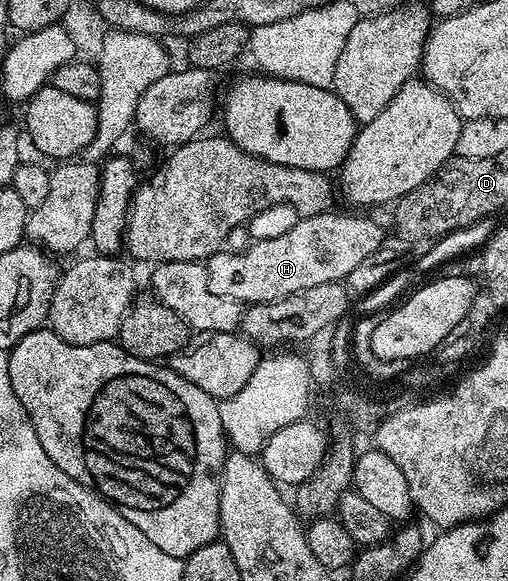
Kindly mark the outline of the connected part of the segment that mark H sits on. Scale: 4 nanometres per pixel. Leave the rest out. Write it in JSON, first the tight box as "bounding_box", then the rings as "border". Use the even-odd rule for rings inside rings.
{"bounding_box":[207,212,385,304],"border":[[[325,212],[296,220],[289,230],[264,238],[241,254],[221,252],[207,259],[210,288],[241,304],[278,302],[318,284],[347,279],[350,272],[385,245],[384,230],[372,218]]]}

